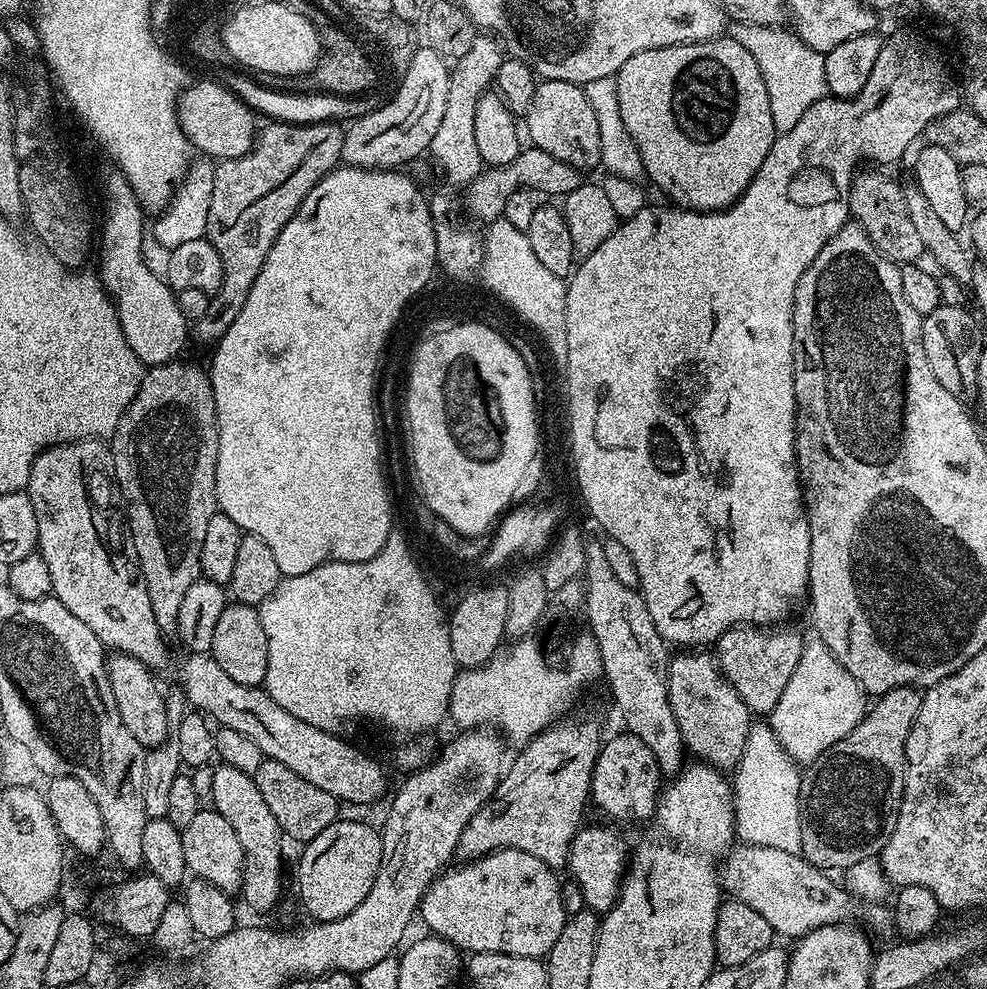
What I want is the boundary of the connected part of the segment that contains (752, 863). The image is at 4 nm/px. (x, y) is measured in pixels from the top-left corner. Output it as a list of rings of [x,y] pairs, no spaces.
[[[741,843],[723,857],[718,875],[721,889],[731,899],[750,906],[750,910],[758,910],[758,914],[770,922],[777,937],[799,938],[827,924],[842,924],[853,919],[853,897],[837,881],[835,884],[825,869],[817,868],[794,852]]]

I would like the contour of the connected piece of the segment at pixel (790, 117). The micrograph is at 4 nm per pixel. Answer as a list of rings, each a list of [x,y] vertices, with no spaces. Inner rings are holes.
[[[731,21],[726,28],[727,37],[746,46],[762,72],[763,82],[770,99],[770,110],[779,133],[796,125],[802,114],[816,101],[827,95],[825,58],[823,53],[802,43],[799,36],[785,27],[754,26]]]

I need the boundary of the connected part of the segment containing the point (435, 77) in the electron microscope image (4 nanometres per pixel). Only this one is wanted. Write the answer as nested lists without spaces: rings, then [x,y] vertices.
[[[417,47],[408,72],[395,85],[396,93],[384,105],[373,107],[365,116],[357,116],[344,128],[341,161],[349,168],[364,168],[367,172],[400,170],[411,160],[427,153],[434,142],[434,134],[446,111],[446,90],[450,90],[449,61],[433,48]]]

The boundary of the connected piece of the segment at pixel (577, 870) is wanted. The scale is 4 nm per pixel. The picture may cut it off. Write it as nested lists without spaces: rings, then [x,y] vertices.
[[[581,827],[568,851],[567,871],[572,872],[571,883],[582,890],[585,909],[606,914],[615,906],[629,864],[630,848],[624,845],[623,838],[614,829]]]

